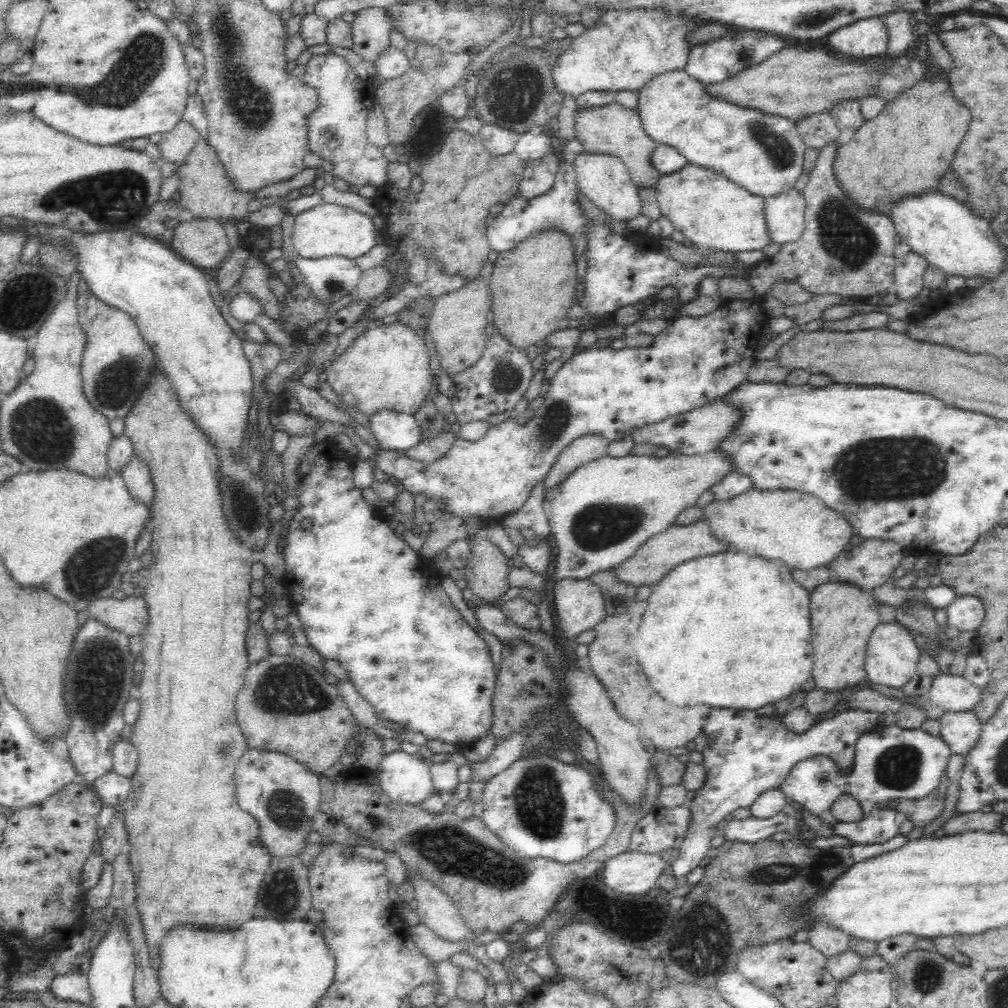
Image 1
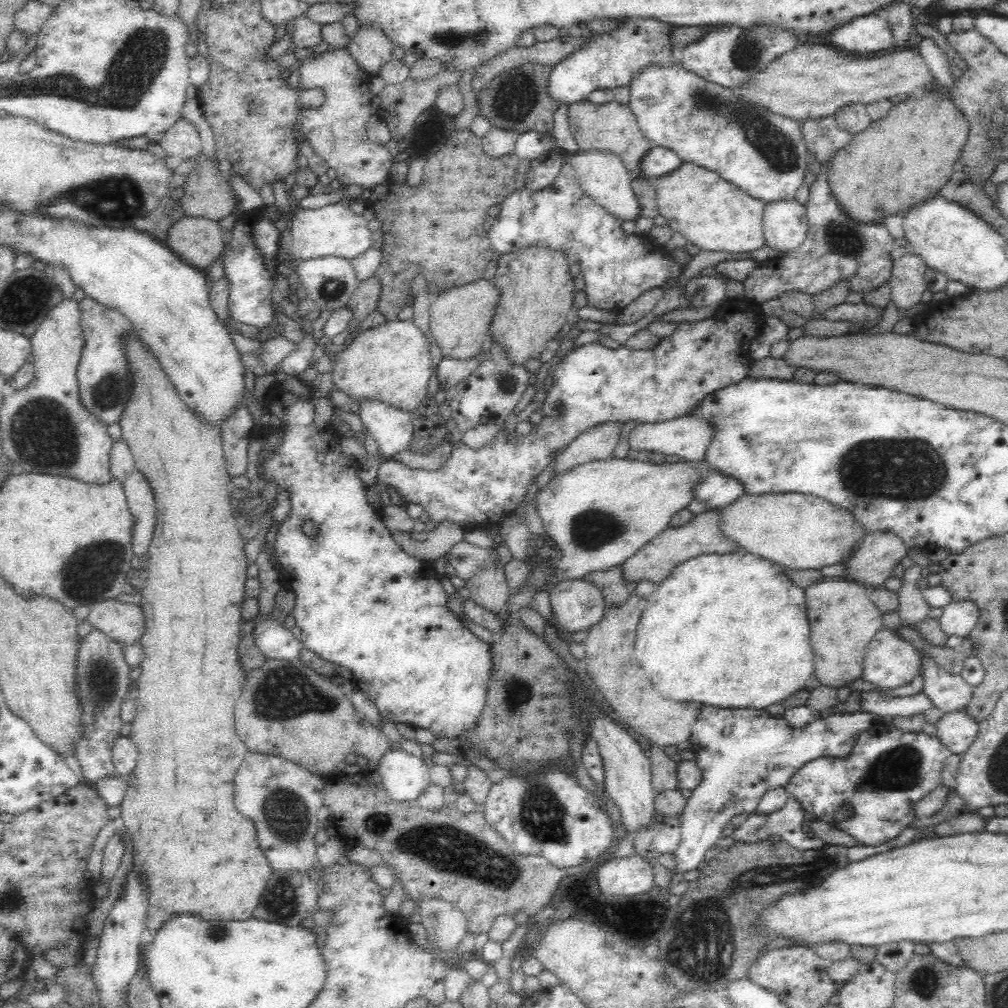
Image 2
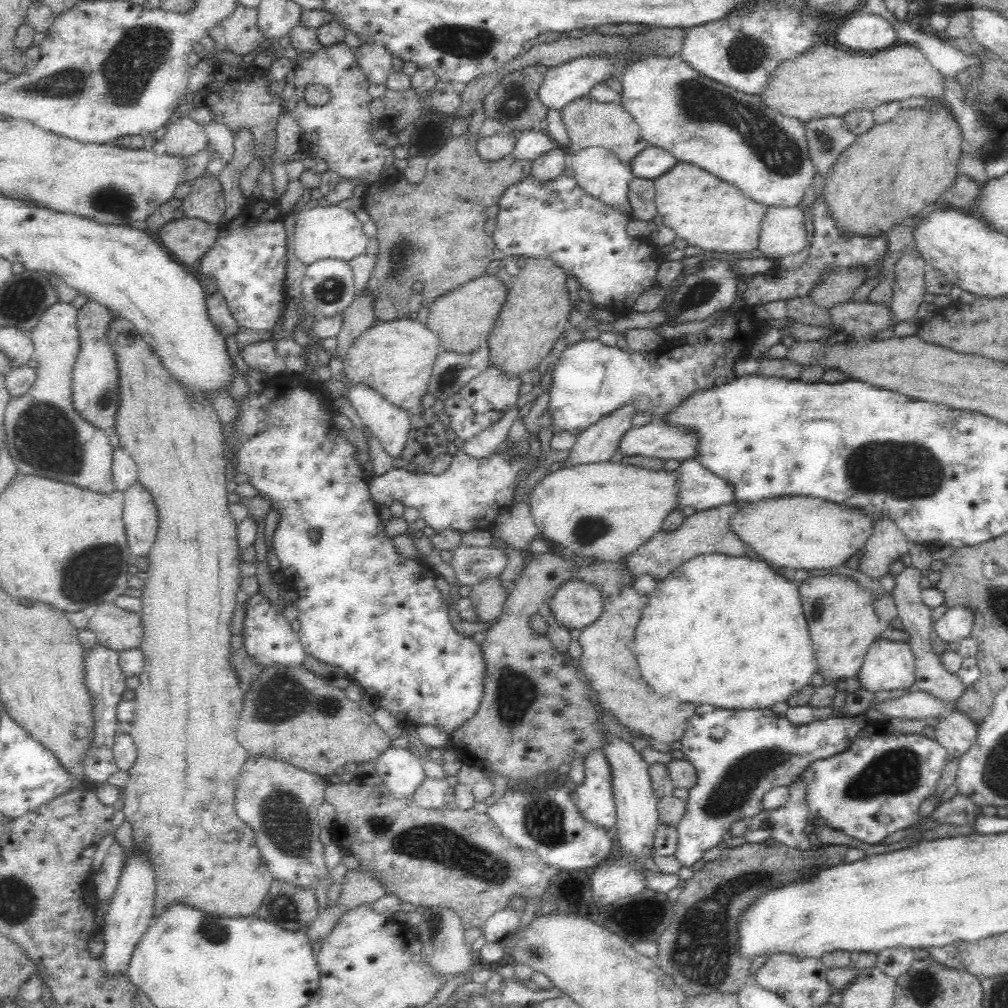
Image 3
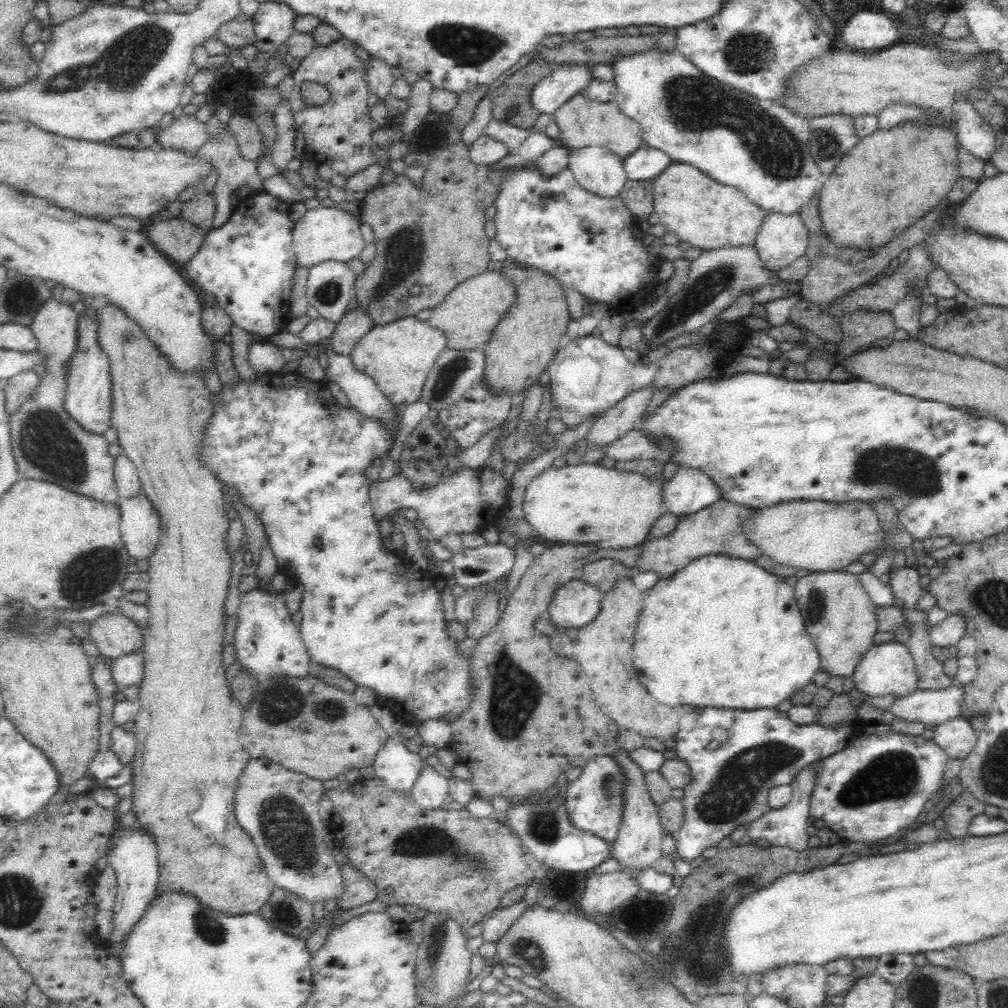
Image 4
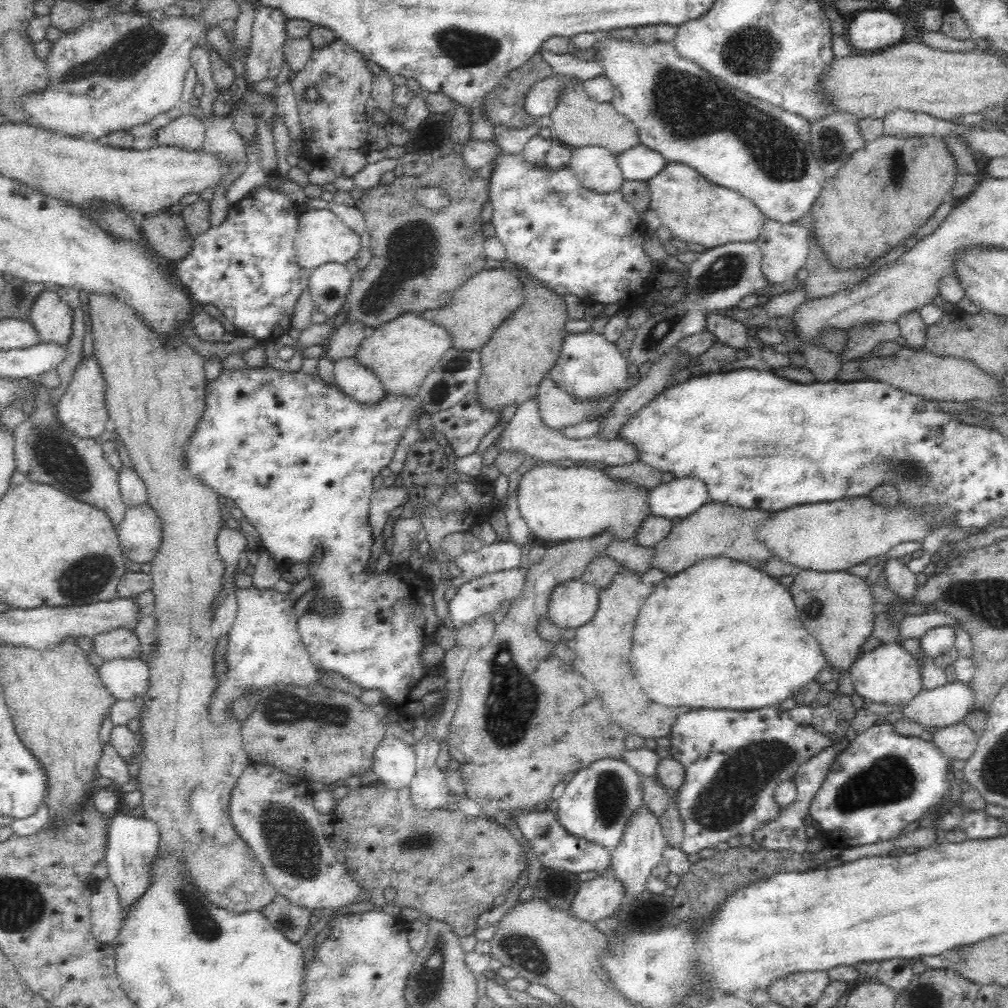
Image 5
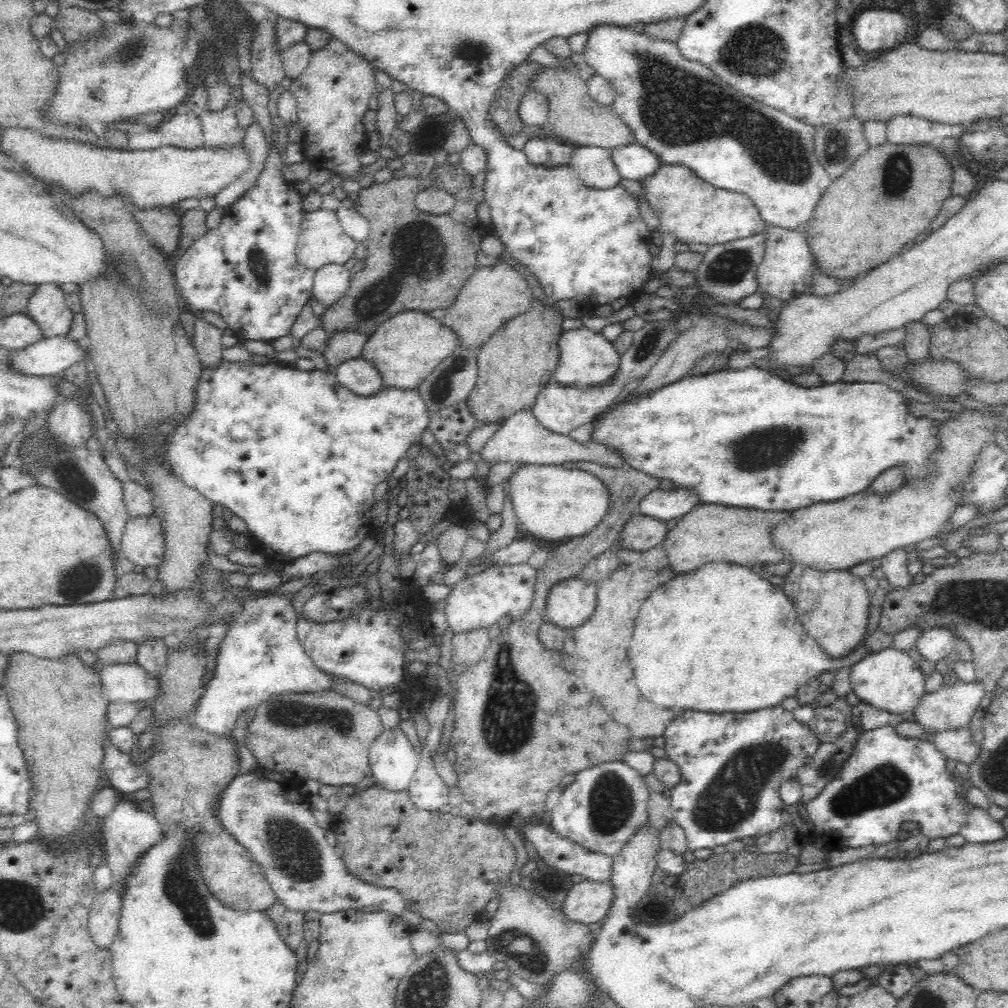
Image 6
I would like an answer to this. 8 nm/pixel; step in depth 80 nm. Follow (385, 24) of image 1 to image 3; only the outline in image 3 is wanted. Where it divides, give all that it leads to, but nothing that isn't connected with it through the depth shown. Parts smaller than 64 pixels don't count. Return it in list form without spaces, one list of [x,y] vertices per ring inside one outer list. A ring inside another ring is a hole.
[[[362,43],[355,52],[361,71],[369,85],[385,86],[391,70],[392,55],[380,43]]]

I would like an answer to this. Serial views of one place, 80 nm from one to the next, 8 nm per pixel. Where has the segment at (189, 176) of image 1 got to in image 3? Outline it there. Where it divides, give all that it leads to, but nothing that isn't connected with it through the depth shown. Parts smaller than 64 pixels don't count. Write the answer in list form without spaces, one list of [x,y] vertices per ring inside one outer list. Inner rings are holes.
[[[200,176],[191,180],[192,192],[184,198],[185,218],[218,224],[225,214],[225,196],[216,177]]]

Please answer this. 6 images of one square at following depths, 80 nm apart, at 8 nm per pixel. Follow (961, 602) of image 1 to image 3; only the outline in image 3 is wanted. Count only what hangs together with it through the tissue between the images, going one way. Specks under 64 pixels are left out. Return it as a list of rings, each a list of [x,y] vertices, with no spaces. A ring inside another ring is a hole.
[[[955,606],[947,608],[946,612],[933,623],[933,630],[942,641],[950,644],[970,637],[974,622],[974,613],[968,607]]]

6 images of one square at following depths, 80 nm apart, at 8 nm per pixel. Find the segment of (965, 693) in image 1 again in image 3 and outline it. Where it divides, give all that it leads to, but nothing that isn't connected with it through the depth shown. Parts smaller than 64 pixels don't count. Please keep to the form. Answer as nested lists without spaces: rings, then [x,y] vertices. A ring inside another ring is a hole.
[[[905,567],[894,578],[895,584],[891,592],[894,602],[896,603],[900,622],[902,622],[904,631],[908,633],[908,645],[912,649],[915,657],[915,686],[917,689],[936,695],[938,699],[946,703],[955,704],[965,692],[965,685],[957,678],[956,675],[948,673],[938,655],[932,650],[931,632],[933,622],[931,619],[931,608],[922,602],[922,591],[920,587],[920,569],[916,567]]]

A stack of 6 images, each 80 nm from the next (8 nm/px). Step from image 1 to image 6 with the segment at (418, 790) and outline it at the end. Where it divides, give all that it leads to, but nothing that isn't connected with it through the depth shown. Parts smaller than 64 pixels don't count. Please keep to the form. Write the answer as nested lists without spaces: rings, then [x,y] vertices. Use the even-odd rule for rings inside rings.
[[[398,727],[383,729],[370,744],[368,762],[376,784],[384,789],[407,790],[420,759],[406,734]]]

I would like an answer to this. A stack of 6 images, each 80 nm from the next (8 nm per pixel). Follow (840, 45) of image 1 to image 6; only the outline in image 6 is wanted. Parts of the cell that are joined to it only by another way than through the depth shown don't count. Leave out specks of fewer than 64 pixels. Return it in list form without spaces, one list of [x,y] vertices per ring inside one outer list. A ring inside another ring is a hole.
[[[867,9],[850,22],[854,42],[860,50],[890,50],[906,38],[909,21],[900,12],[890,9]]]

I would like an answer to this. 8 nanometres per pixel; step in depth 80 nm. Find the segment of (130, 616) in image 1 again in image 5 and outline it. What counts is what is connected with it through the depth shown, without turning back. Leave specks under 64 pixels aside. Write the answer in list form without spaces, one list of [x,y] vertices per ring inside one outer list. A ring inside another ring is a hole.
[[[114,629],[93,638],[93,650],[104,662],[113,659],[134,660],[141,654],[135,631]]]

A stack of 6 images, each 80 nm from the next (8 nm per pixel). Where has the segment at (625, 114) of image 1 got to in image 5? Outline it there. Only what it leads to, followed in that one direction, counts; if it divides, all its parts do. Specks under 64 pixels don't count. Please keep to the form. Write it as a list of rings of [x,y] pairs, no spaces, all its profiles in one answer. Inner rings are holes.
[[[574,80],[570,86],[564,86],[559,94],[560,99],[556,102],[556,107],[549,119],[550,128],[555,132],[553,138],[557,138],[564,145],[571,148],[594,145],[607,148],[616,154],[640,144],[636,125],[623,114],[616,112],[612,103],[595,101],[586,92],[582,82]]]

